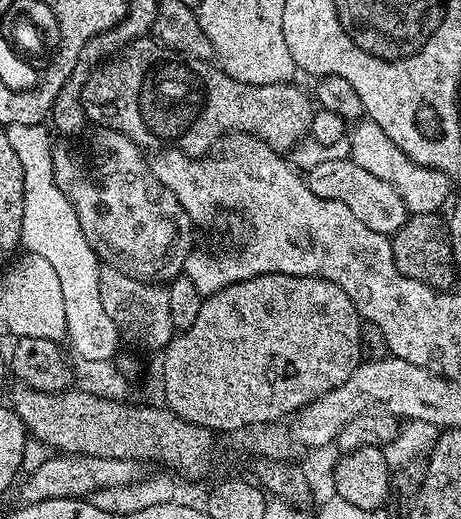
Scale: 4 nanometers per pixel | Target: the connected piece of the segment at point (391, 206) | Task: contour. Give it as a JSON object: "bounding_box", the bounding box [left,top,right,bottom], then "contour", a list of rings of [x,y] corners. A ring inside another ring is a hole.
{"bounding_box":[307,158,407,234],"contour":[[[348,158],[344,160],[328,160],[319,162],[319,166],[308,169],[307,183],[311,194],[328,200],[338,200],[363,222],[363,226],[371,226],[371,230],[394,234],[403,226],[407,213],[403,198],[383,178],[375,178],[375,174],[367,174],[363,166],[355,166],[355,162]]]}

